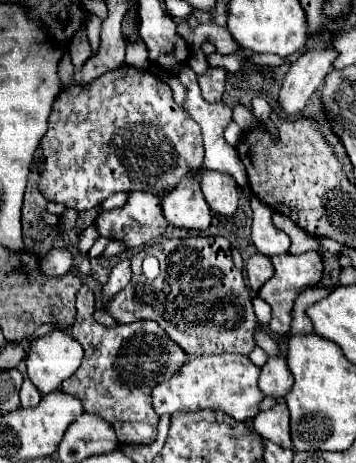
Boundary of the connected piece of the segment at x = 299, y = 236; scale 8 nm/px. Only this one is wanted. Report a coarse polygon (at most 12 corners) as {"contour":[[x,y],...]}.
{"contour":[[273,213],[275,227],[283,229],[289,239],[291,255],[317,251],[313,235],[297,227],[289,217]]}

